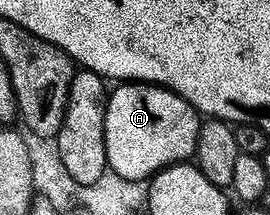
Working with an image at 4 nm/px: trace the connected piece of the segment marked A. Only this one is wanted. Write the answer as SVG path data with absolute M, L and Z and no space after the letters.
M121 82L105 102L105 149L108 169L119 177L148 181L167 166L188 161L196 153L203 123L196 108L169 88L157 84Z

